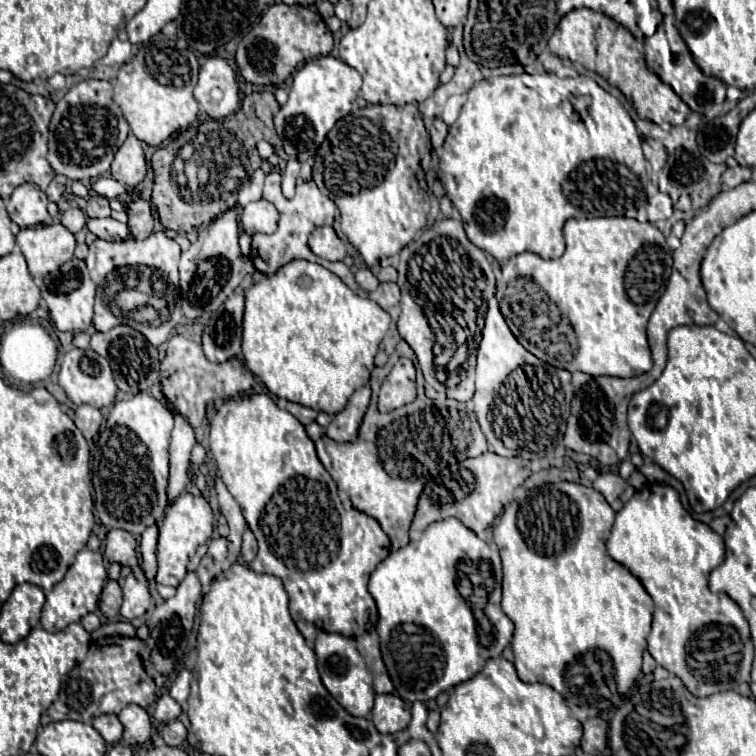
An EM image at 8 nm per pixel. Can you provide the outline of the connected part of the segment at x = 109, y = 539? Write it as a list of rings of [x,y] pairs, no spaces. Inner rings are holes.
[[[109,529],[105,537],[105,559],[107,563],[119,563],[121,567],[139,565],[137,541],[131,533],[123,529]]]

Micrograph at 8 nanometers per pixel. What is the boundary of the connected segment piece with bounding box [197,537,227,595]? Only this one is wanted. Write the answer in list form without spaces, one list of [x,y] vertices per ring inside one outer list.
[[[223,537],[211,539],[209,551],[197,567],[197,575],[201,579],[203,595],[208,593],[211,581],[217,579],[217,575],[221,575],[225,571],[225,567],[227,567],[227,541]]]

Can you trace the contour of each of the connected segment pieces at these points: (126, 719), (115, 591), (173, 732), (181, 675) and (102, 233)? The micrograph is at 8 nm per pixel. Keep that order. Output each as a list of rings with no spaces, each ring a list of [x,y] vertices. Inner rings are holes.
[[[127,705],[121,713],[119,719],[125,727],[123,733],[123,741],[127,745],[141,745],[149,739],[151,733],[151,723],[149,723],[149,715],[143,707],[139,705]]]
[[[107,581],[107,585],[103,587],[103,593],[101,593],[101,601],[99,601],[99,609],[101,613],[111,619],[115,615],[119,615],[119,609],[121,609],[121,603],[123,603],[123,597],[121,597],[121,587],[117,581]]]
[[[171,721],[163,727],[161,735],[169,747],[179,747],[187,739],[187,729],[181,721]]]
[[[183,663],[181,671],[177,673],[173,685],[171,685],[171,691],[169,695],[177,701],[177,703],[185,703],[187,697],[189,697],[189,677],[191,677],[191,669]]]
[[[108,217],[103,219],[89,218],[87,219],[87,229],[91,233],[95,233],[101,239],[107,241],[125,241],[131,239],[131,233],[127,229],[127,225],[121,225],[121,222]]]

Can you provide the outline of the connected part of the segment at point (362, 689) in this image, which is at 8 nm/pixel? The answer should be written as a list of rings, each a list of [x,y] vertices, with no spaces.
[[[321,631],[315,639],[315,655],[317,655],[317,669],[321,675],[321,681],[327,687],[327,691],[335,697],[335,701],[341,707],[345,707],[351,715],[367,717],[371,713],[375,699],[373,685],[371,685],[373,679],[355,647],[355,639]]]

